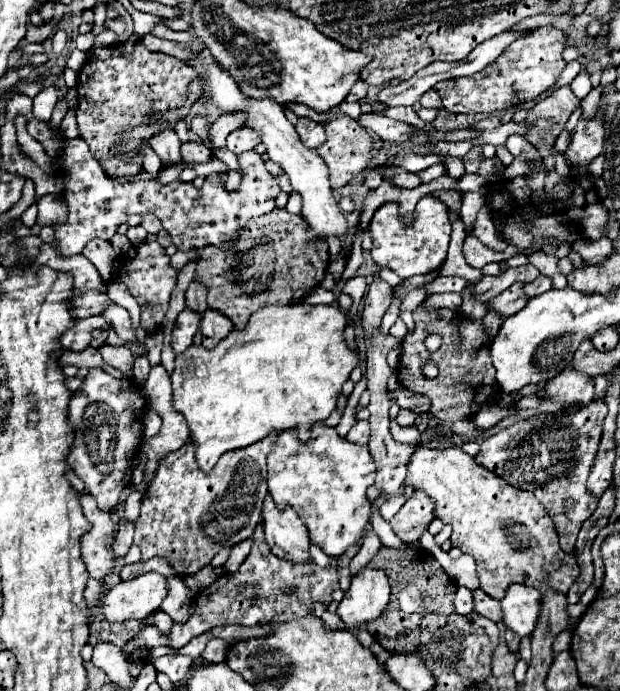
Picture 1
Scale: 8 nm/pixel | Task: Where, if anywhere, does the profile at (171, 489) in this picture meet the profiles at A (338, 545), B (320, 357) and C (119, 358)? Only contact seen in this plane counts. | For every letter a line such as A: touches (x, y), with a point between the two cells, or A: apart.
A: touches (266, 462)
B: touches (197, 462)
C: apart

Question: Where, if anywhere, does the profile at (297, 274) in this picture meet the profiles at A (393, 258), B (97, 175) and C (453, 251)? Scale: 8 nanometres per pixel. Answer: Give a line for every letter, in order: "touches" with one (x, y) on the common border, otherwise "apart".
A: apart
B: touches (237, 232)
C: apart

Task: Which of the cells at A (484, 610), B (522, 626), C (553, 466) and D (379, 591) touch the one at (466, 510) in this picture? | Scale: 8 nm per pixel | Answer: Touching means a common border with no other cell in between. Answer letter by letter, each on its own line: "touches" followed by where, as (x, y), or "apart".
A: touches (487, 593)
B: touches (520, 583)
C: touches (533, 495)
D: apart

